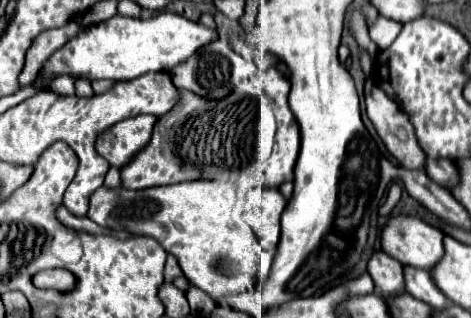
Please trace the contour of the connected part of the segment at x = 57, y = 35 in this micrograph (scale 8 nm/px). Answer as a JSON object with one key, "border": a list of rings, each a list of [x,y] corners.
{"border":[[[70,20],[66,26],[62,28],[52,28],[52,30],[46,30],[42,32],[34,42],[32,46],[28,48],[26,52],[26,62],[24,62],[24,68],[20,72],[20,88],[26,88],[34,82],[36,74],[40,72],[44,60],[58,48],[62,48],[72,36],[76,36],[78,32],[82,32],[84,26],[78,26],[74,20]]]}

